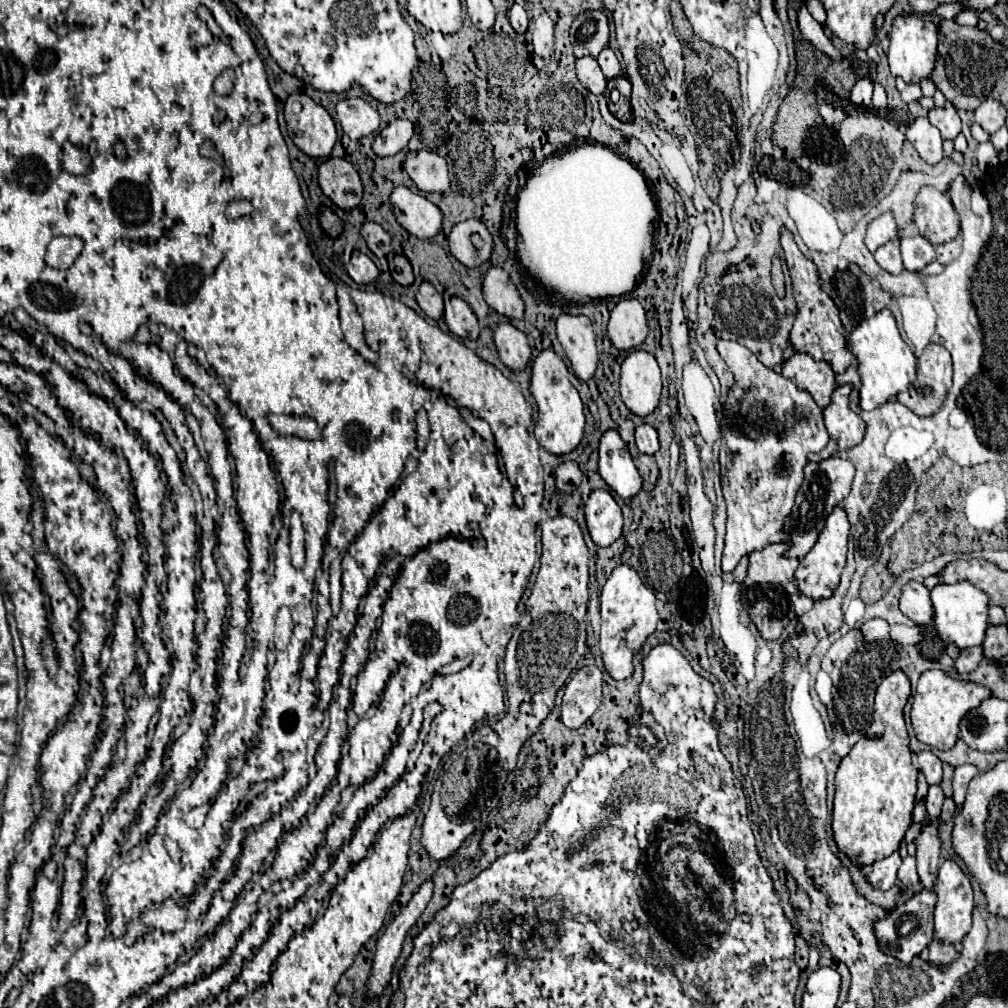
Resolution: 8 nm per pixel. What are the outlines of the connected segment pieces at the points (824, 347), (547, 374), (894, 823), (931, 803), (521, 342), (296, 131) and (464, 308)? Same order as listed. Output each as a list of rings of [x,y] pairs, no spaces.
[[[782,230],[780,244],[784,248],[784,258],[788,264],[790,278],[792,278],[792,296],[794,296],[796,306],[798,306],[796,322],[792,326],[792,332],[790,332],[790,346],[794,348],[794,352],[806,352],[814,360],[828,362],[834,372],[844,372],[852,364],[854,356],[846,348],[846,338],[842,334],[842,322],[838,318],[838,308],[834,306],[830,296],[826,296],[826,292],[822,292],[822,288],[818,284],[818,274],[816,274],[814,262],[808,260],[798,250],[798,246],[796,246],[796,242],[788,230]]]
[[[542,350],[534,360],[530,392],[540,412],[540,418],[534,428],[536,440],[550,454],[570,454],[584,436],[584,406],[578,396],[578,390],[568,380],[568,368],[564,360],[558,358],[552,350]]]
[[[894,670],[886,676],[874,700],[874,720],[862,740],[854,744],[848,756],[842,758],[838,772],[836,772],[836,796],[834,796],[834,814],[832,814],[832,832],[834,842],[840,852],[844,852],[856,866],[870,866],[874,860],[882,860],[898,850],[904,832],[910,826],[912,810],[914,810],[914,796],[916,796],[916,774],[918,770],[912,764],[912,752],[908,748],[908,732],[904,722],[904,706],[910,696],[910,678],[902,670]]]
[[[938,784],[930,786],[928,796],[926,796],[926,812],[928,812],[928,816],[930,816],[932,820],[940,816],[940,812],[942,812],[942,802],[944,802],[944,792],[942,792],[942,788],[940,788]]]
[[[502,322],[494,332],[494,342],[500,354],[500,360],[510,370],[524,370],[530,362],[530,344],[526,334],[514,328],[510,322]]]
[[[290,94],[284,104],[288,134],[294,144],[312,158],[328,158],[336,144],[336,128],[330,114],[310,96]]]
[[[450,296],[444,300],[444,320],[448,324],[448,330],[460,338],[468,340],[478,340],[480,328],[476,314],[470,310],[470,306],[456,296]]]

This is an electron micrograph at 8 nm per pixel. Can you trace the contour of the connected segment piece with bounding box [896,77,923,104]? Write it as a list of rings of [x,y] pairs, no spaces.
[[[896,78],[896,88],[900,92],[901,98],[907,104],[921,98],[922,91],[918,84],[906,83],[902,78]]]

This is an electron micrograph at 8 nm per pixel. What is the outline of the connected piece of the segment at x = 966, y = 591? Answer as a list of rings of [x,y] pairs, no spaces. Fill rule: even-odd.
[[[956,582],[956,584],[938,584],[930,590],[932,608],[934,608],[934,624],[936,632],[944,642],[958,646],[960,650],[970,646],[980,646],[984,640],[984,632],[988,628],[988,596],[972,586],[970,582]]]

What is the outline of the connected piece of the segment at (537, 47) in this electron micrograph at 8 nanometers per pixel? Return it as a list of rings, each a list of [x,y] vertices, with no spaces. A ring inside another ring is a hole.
[[[540,14],[538,18],[534,18],[532,44],[534,52],[544,60],[548,60],[550,54],[554,52],[554,24],[548,14]]]

